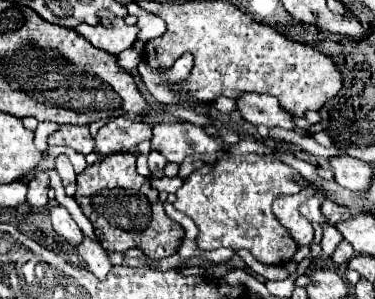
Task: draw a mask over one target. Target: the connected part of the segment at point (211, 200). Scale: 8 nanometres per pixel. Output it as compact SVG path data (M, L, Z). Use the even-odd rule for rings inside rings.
M234 155L228 163L204 165L196 169L178 191L174 207L194 219L200 229L198 247L212 251L218 247L248 249L264 265L286 265L298 245L272 213L272 201L280 195L300 193L300 185L290 177L296 171L276 157L268 155Z

